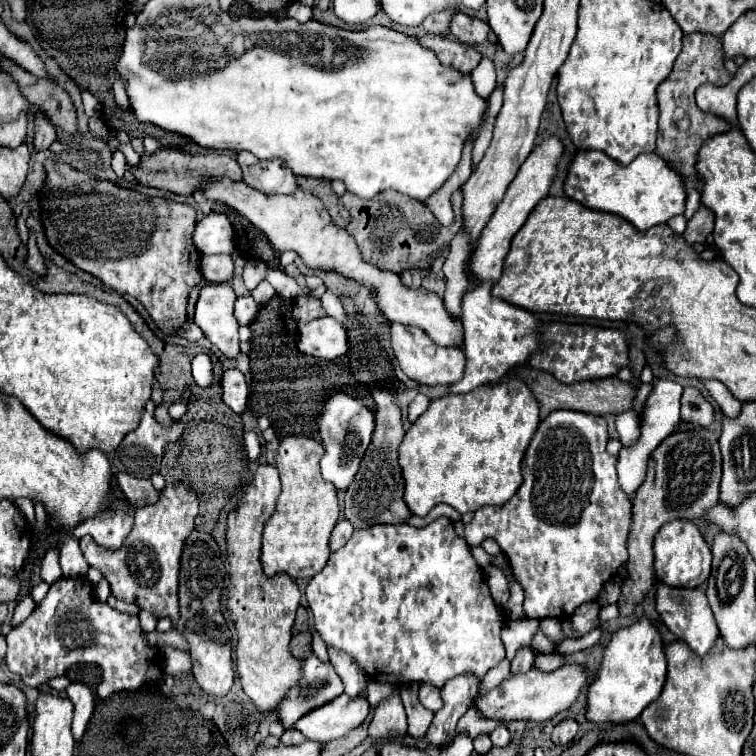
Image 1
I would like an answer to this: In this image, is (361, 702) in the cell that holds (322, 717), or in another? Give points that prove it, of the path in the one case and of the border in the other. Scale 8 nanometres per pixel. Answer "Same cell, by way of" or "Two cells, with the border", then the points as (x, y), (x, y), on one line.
Same cell, by way of (335, 716)

